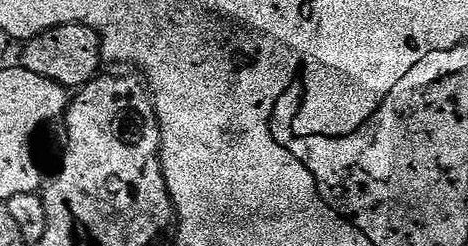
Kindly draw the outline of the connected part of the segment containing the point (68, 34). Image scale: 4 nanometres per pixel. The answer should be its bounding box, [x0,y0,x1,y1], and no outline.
[21,23,105,89]

